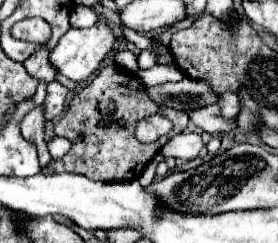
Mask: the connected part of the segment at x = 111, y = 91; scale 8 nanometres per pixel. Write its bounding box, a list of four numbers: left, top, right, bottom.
[51,62,189,182]

